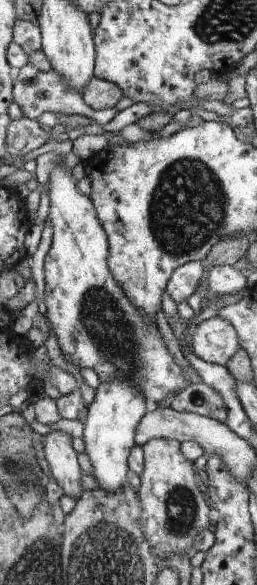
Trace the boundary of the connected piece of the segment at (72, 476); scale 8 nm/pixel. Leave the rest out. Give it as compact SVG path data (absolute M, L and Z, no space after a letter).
M56 430L45 435L43 446L48 475L55 478L57 485L63 490L63 496L79 500L81 494L81 467L77 463L75 451L71 447L71 435Z

